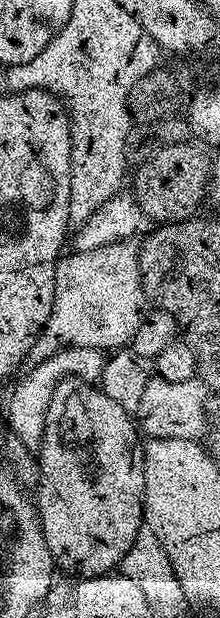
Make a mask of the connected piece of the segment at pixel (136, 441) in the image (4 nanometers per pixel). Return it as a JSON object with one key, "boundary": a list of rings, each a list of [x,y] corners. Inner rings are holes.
{"boundary":[[[76,377],[59,381],[47,409],[45,435],[37,457],[39,482],[35,502],[41,516],[43,537],[54,564],[77,577],[107,575],[120,568],[123,557],[135,545],[145,506],[145,457],[138,424],[123,405],[112,400],[100,386]]]}

